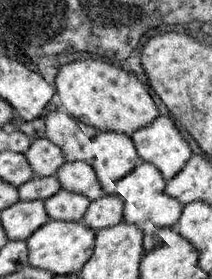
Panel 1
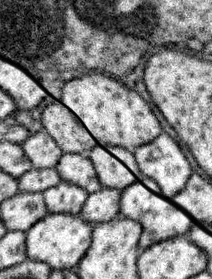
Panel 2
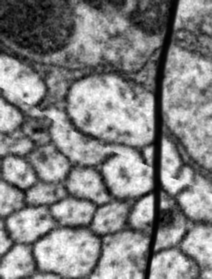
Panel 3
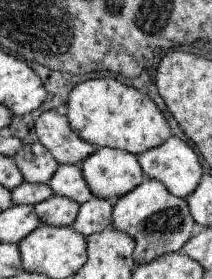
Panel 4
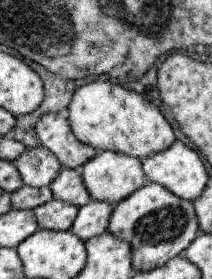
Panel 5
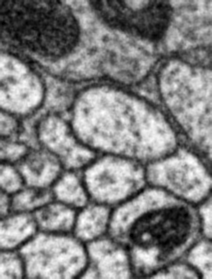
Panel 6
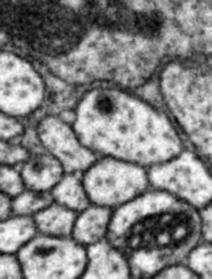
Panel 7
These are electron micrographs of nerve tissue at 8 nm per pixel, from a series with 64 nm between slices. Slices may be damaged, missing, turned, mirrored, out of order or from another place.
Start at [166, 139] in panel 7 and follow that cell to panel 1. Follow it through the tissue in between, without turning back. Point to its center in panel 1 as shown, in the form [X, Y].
[104, 97]

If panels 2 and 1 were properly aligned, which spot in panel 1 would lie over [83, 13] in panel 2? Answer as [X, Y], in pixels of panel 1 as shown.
[85, 0]

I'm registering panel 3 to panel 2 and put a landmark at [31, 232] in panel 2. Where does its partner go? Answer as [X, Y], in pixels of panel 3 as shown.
[40, 241]

